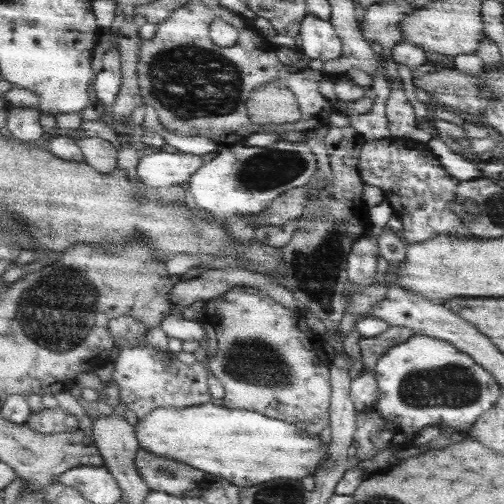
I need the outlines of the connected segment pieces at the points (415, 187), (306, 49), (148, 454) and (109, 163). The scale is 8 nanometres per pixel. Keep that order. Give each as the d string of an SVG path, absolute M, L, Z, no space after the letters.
M408 137L366 141L363 145L358 171L365 184L383 189L395 214L402 221L401 237L409 244L417 244L438 236L473 238L463 224L463 218L453 212L450 204L455 200L460 180L451 176L439 162L438 156L425 148L425 144Z
M308 12L301 23L300 38L299 51L306 60L329 62L342 56L344 44L330 20Z
M145 448L139 450L135 466L153 491L183 497L208 487L205 484L207 474L203 470L163 458Z
M97 136L81 137L78 140L84 160L98 171L112 173L118 167L118 151L111 142Z

